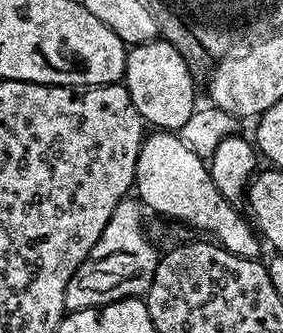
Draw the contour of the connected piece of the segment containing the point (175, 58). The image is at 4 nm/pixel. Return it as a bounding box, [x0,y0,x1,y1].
[125,37,197,133]

